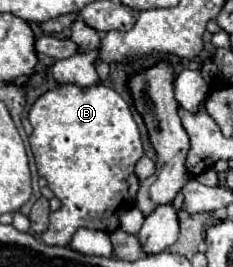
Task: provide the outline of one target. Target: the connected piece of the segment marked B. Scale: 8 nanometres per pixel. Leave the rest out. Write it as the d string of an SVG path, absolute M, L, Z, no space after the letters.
M64 85L38 97L28 119L34 127L30 147L38 173L62 201L62 207L50 213L50 225L42 241L64 247L80 227L106 233L116 231L120 215L134 207L138 191L134 165L144 155L130 105L106 85L88 89Z

